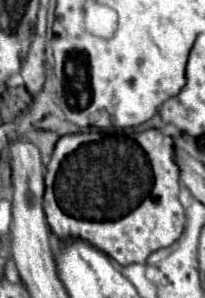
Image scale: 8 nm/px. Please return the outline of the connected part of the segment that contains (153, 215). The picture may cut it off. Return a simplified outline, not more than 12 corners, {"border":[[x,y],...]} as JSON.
{"border":[[64,135],[44,211],[120,265],[184,231],[174,137]]}

